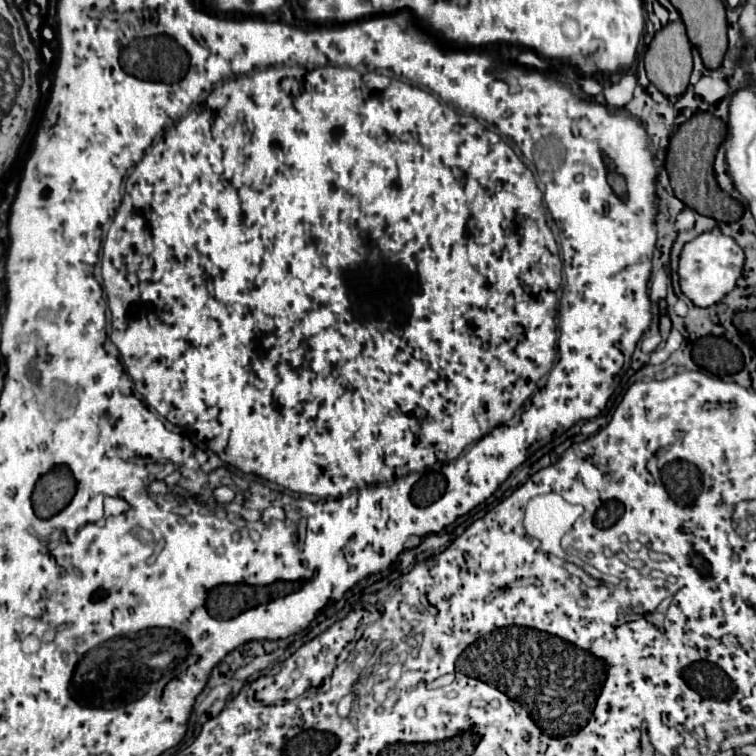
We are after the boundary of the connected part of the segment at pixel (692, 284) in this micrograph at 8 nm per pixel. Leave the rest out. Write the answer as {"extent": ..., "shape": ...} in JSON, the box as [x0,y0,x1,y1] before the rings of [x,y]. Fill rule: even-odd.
{"extent":[679,228,743,307],"shape":[[[719,228],[705,232],[689,241],[679,259],[679,285],[685,297],[689,297],[697,307],[711,307],[719,303],[741,277],[743,271],[743,249]]]}

